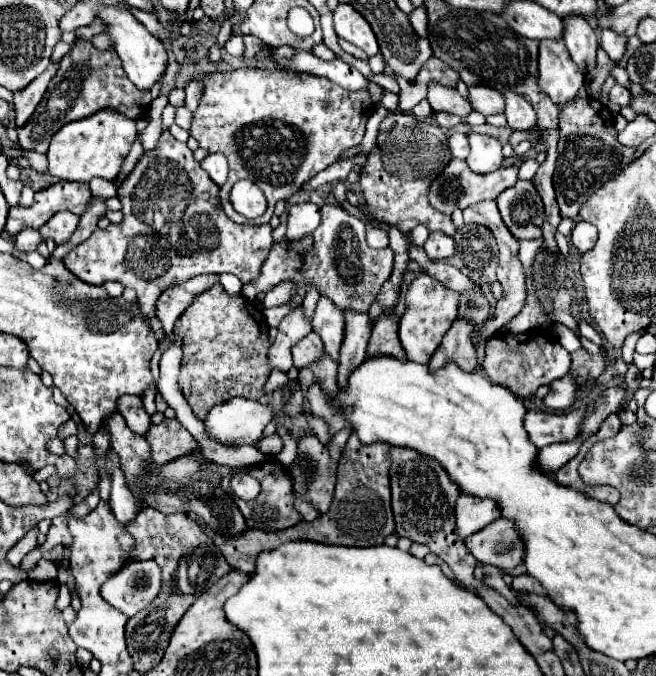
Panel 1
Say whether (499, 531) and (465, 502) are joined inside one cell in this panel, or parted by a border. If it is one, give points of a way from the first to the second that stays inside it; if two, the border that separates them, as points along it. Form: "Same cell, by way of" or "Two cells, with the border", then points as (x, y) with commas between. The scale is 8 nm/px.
Two cells, with the border (464, 541), (470, 535), (483, 531), (484, 527), (487, 527), (499, 518)

